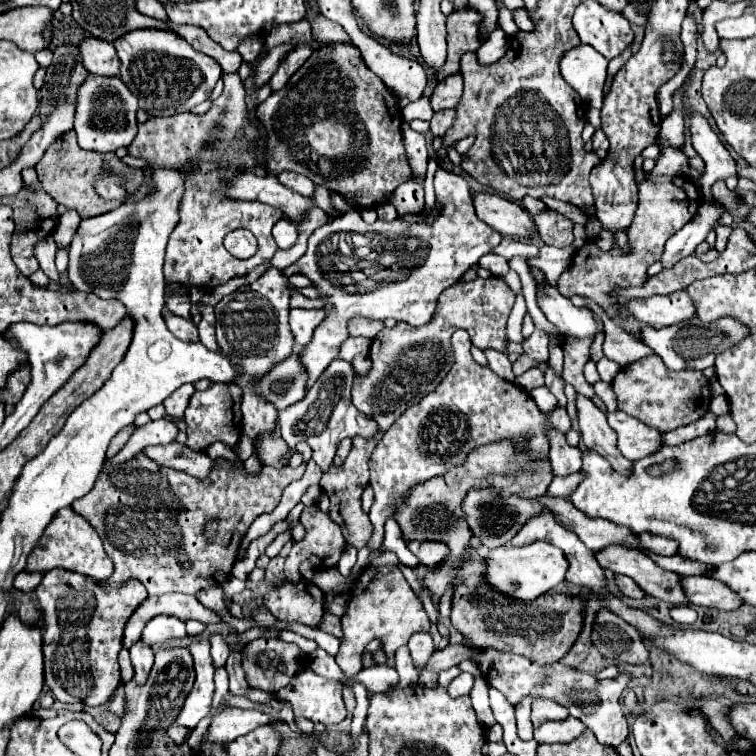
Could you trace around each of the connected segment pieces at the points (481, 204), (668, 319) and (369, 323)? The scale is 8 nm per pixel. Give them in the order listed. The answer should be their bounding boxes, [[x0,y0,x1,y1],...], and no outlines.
[[475,193,539,241],[627,291,697,327],[348,317,383,339]]

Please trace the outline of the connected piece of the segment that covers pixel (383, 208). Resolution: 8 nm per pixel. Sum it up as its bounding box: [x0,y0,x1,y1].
[377,203,399,221]

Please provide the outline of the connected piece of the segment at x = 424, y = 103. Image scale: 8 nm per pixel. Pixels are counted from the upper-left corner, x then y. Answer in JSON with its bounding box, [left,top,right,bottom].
[403,97,433,121]

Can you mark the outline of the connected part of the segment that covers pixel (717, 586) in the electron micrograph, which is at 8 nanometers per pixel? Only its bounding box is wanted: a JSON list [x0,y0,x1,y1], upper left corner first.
[683,577,745,611]

